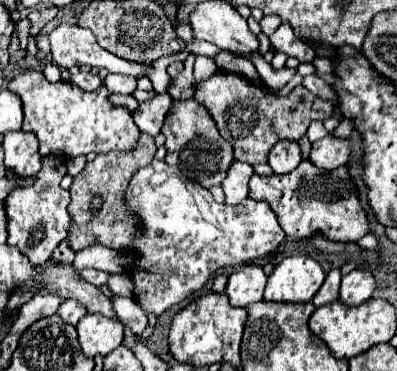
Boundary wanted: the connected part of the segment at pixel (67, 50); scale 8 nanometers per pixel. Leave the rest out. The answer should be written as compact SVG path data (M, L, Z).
M58 24L54 28L54 32L50 34L50 44L52 44L52 60L62 66L62 68L72 68L72 66L82 66L82 68L92 68L92 70L102 70L106 68L108 72L114 74L124 74L124 76L134 76L134 78L142 78L152 70L152 62L126 62L124 58L118 58L106 50L102 50L102 46L98 46L94 34L90 34L90 30L80 28L80 26L68 26L68 24Z

